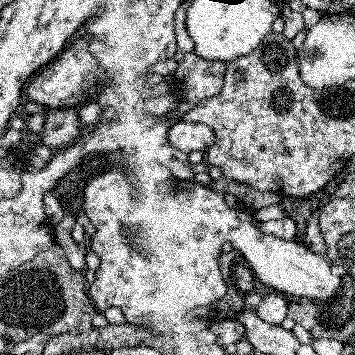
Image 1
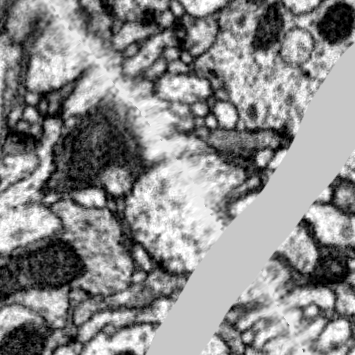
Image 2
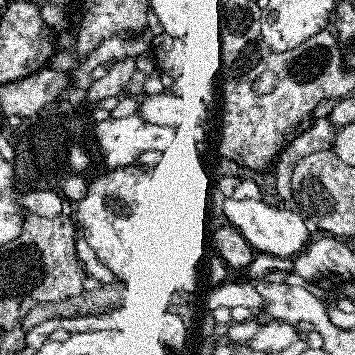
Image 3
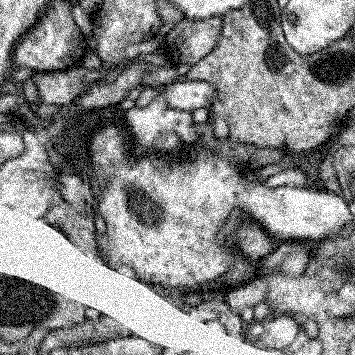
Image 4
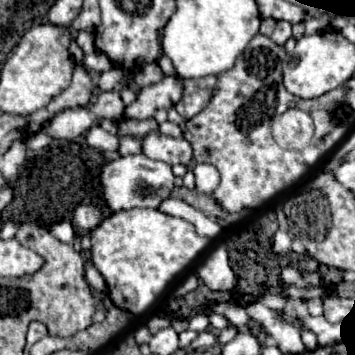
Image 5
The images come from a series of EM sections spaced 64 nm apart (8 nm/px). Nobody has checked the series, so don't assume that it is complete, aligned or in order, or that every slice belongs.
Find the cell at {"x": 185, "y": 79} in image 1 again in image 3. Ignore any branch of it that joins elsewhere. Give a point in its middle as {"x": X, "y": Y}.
{"x": 173, "y": 56}

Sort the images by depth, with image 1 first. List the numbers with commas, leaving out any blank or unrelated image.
1, 4, 3, 2, 5

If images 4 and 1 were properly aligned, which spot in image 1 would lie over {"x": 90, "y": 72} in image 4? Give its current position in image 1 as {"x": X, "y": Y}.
{"x": 103, "y": 110}

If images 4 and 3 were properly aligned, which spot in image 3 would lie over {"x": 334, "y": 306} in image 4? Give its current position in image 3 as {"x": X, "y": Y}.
{"x": 335, "y": 319}

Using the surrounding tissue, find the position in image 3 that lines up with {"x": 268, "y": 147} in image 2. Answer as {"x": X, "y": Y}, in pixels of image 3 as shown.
{"x": 225, "y": 176}

